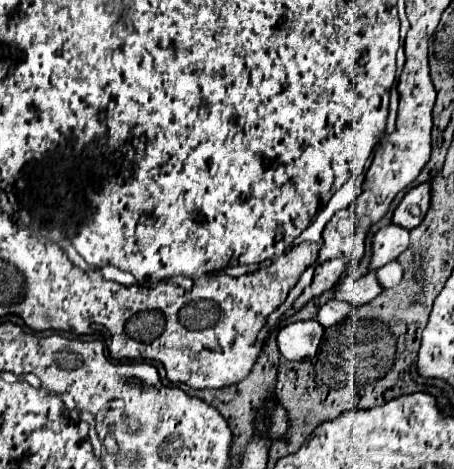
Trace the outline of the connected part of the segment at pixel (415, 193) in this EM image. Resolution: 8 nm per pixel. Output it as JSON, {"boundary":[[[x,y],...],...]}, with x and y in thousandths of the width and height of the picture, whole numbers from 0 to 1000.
{"boundary":[[[934,388],[899,405],[899,414],[885,422],[877,443],[868,448],[863,478],[885,482],[894,490],[916,486],[930,473],[934,456],[943,452],[943,439],[947,439],[947,392]]]}

